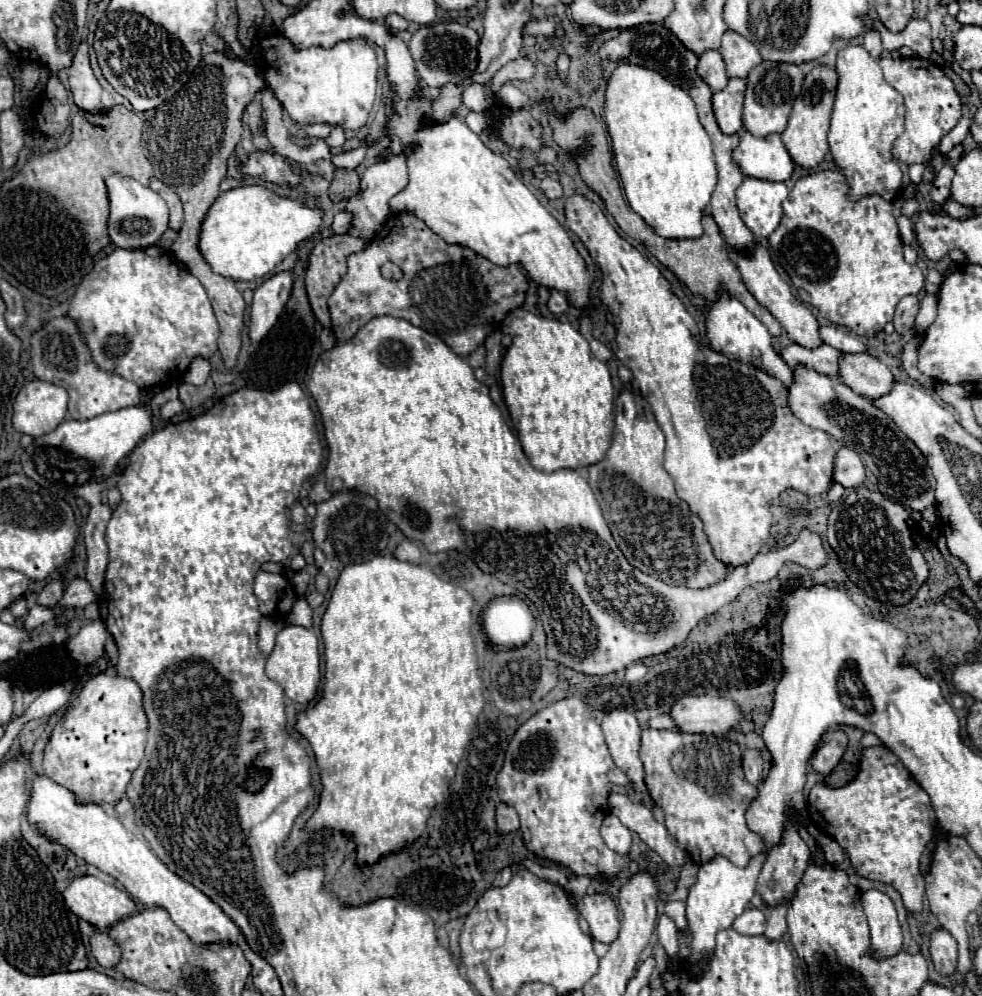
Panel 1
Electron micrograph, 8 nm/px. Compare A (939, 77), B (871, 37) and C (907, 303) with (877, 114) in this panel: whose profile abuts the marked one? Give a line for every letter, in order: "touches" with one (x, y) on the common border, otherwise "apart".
A: touches (905, 110)
B: touches (868, 51)
C: apart

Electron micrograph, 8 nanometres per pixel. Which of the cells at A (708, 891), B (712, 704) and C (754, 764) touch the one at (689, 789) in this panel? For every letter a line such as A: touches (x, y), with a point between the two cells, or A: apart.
A: touches (731, 861)
B: touches (701, 733)
C: touches (743, 771)

